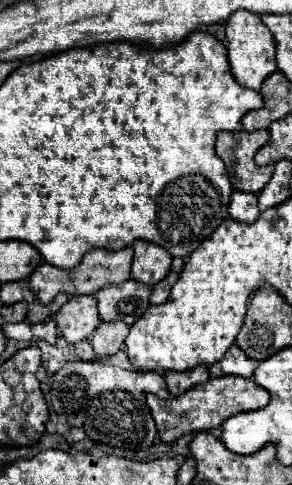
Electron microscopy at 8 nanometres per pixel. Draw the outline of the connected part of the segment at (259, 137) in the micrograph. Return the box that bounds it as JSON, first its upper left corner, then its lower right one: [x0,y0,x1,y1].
[215,129,273,193]

